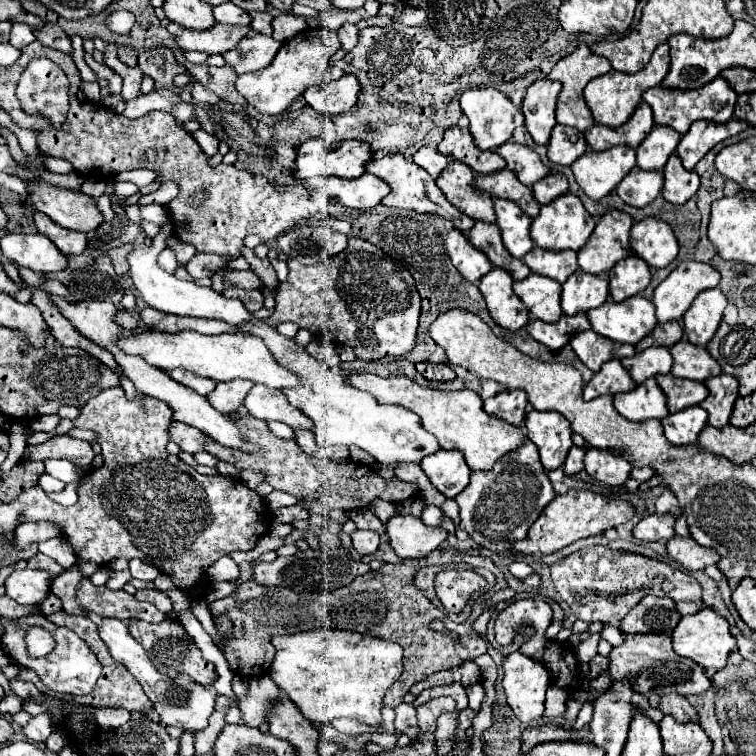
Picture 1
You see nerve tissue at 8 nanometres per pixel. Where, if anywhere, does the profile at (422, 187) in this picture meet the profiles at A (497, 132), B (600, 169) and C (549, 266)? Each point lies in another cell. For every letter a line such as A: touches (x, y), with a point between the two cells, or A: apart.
A: apart
B: apart
C: apart

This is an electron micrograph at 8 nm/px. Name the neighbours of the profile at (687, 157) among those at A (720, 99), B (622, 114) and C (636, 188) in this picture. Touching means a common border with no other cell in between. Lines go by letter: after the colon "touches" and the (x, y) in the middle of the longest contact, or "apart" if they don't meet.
A: touches (699, 120)
B: apart
C: apart

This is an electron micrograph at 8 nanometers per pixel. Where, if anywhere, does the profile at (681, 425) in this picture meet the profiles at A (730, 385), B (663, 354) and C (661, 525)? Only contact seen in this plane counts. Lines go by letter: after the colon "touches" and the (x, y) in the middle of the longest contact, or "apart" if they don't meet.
A: touches (706, 412)
B: apart
C: apart

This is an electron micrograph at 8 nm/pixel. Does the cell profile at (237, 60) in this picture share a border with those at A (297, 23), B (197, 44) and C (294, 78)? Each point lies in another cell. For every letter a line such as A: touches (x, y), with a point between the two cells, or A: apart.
A: touches (276, 39)
B: touches (237, 44)
C: touches (265, 66)

